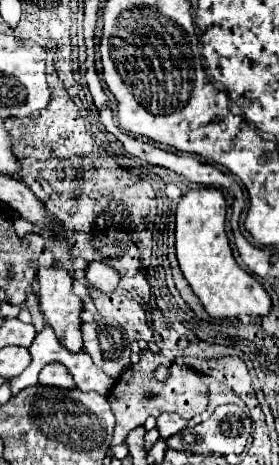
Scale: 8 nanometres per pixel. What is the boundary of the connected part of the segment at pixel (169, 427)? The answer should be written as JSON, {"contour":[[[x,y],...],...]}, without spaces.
{"contour":[[[166,412],[166,414],[160,414],[160,416],[158,416],[158,426],[156,426],[156,428],[160,430],[160,436],[162,436],[162,438],[170,438],[172,434],[184,430],[186,424],[188,424],[188,422],[186,422],[184,418],[180,418],[178,414]]]}

